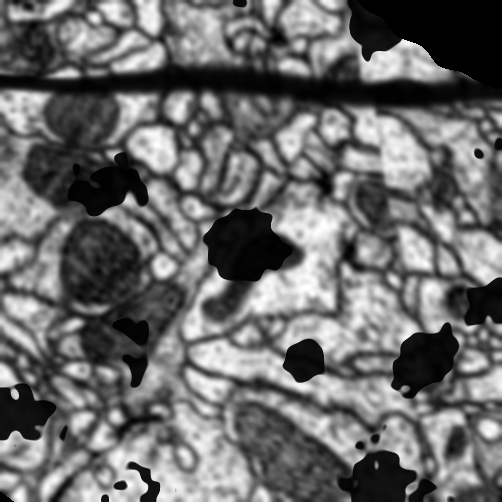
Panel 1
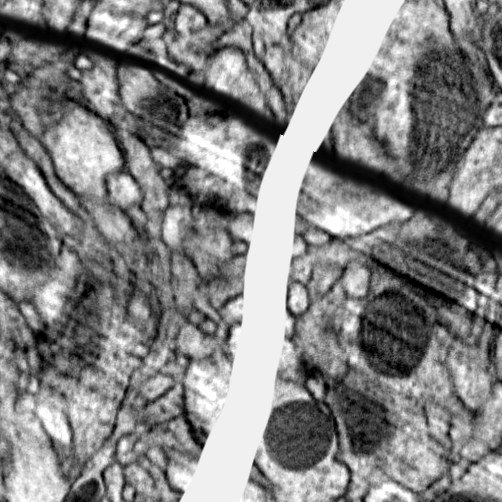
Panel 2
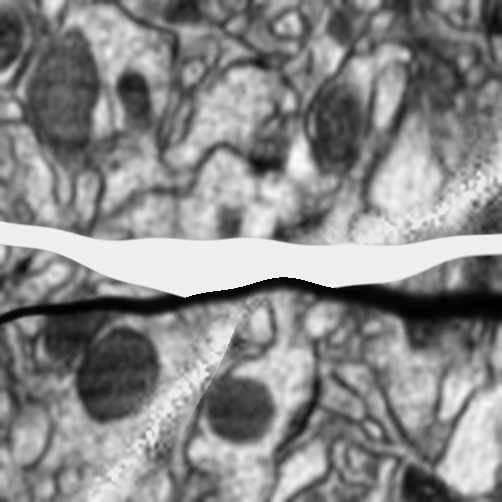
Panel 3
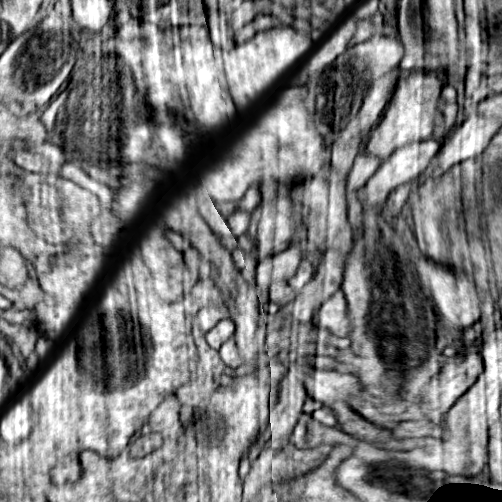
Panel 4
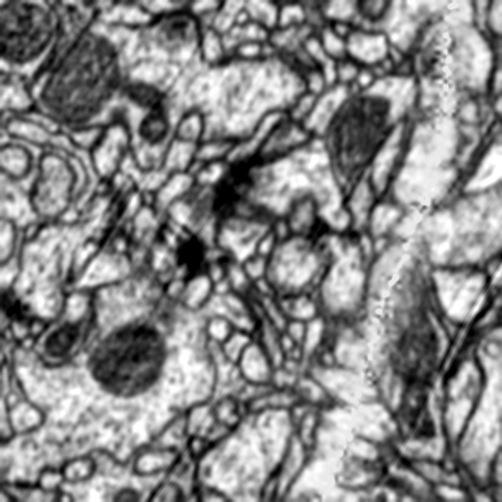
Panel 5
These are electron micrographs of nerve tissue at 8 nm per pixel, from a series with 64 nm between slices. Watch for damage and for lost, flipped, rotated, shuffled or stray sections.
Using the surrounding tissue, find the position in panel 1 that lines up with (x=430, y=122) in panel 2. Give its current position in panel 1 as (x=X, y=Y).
(x=296, y=448)

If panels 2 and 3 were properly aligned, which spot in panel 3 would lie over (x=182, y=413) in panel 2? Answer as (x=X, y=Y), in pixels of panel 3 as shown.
(x=315, y=403)

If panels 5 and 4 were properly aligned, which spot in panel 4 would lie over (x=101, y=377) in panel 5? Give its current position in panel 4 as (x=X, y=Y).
(x=90, y=368)

